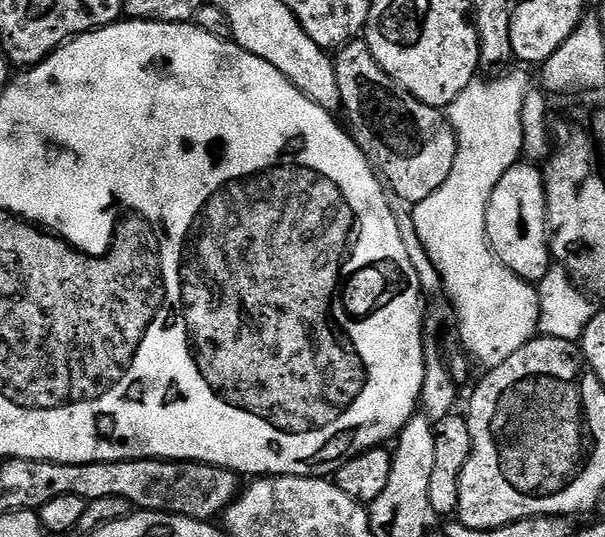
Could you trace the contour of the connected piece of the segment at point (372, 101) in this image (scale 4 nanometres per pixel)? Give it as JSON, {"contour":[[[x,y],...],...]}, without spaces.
{"contour":[[[364,39],[350,40],[336,53],[335,63],[341,108],[349,119],[348,129],[353,141],[365,151],[383,177],[388,191],[407,198],[414,206],[423,202],[423,198],[431,198],[431,194],[447,182],[447,174],[451,174],[451,166],[455,166],[457,136],[446,113],[390,86],[389,76],[379,62],[375,62]]]}

